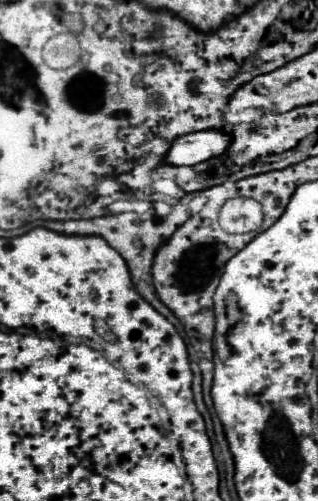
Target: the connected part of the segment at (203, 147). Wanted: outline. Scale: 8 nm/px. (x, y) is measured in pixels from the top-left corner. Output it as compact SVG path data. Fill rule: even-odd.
M203 130L177 138L165 158L173 166L193 166L211 156L221 156L231 144L231 134L223 130Z

